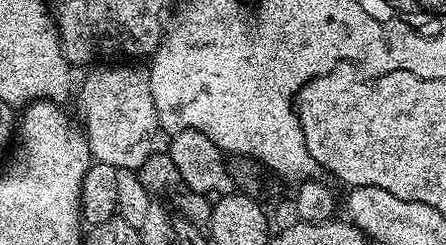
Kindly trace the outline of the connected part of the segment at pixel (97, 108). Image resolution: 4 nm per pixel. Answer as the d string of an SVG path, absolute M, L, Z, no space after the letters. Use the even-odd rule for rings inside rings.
M123 63L99 65L91 69L92 72L85 78L80 88L84 135L95 161L112 165L116 169L137 171L153 152L152 144L158 132L160 133L161 124L152 95L149 69L143 65L120 64Z

